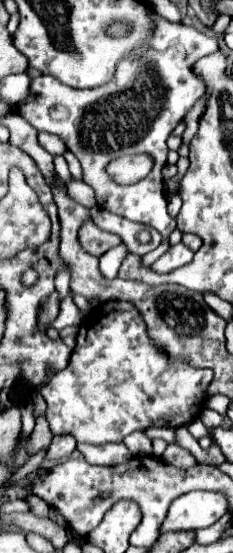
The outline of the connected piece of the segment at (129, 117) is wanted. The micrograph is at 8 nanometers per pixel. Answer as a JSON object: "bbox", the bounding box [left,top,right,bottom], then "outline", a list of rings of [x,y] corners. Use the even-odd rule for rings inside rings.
{"bbox":[16,16,216,238],"outline":[[[156,16],[156,32],[150,50],[142,48],[136,60],[124,60],[108,84],[92,90],[74,90],[52,76],[38,76],[32,80],[26,100],[16,104],[16,110],[36,130],[60,136],[82,164],[84,182],[96,190],[100,208],[148,224],[156,228],[162,238],[168,238],[176,228],[176,220],[168,214],[168,200],[164,196],[162,168],[168,154],[166,140],[194,102],[206,92],[204,80],[194,74],[194,64],[212,52],[216,52],[214,36]],[[124,154],[152,156],[154,168],[148,178],[134,186],[116,184],[112,176],[108,176],[106,166]]]}

